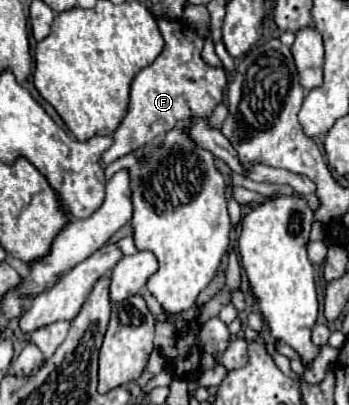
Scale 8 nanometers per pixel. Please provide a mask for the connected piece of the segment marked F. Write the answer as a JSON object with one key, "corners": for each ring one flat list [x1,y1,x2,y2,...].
{"corners":[[159,19,159,29,165,39,165,47,159,57,145,69,141,69,131,81,131,95,127,113,115,129,113,145,101,155,99,163,109,165,115,159,139,151,147,145,153,145,155,139,161,139,169,133,177,123,187,121,189,117,209,117,213,109,223,101,223,93,227,87,227,75,221,67,211,67,201,59,203,39,193,35,193,31,181,23,171,19]]}

